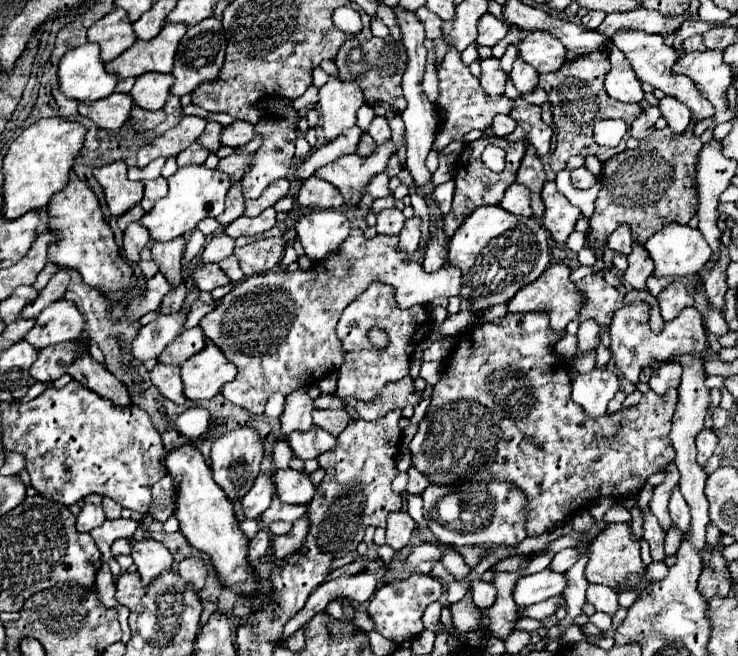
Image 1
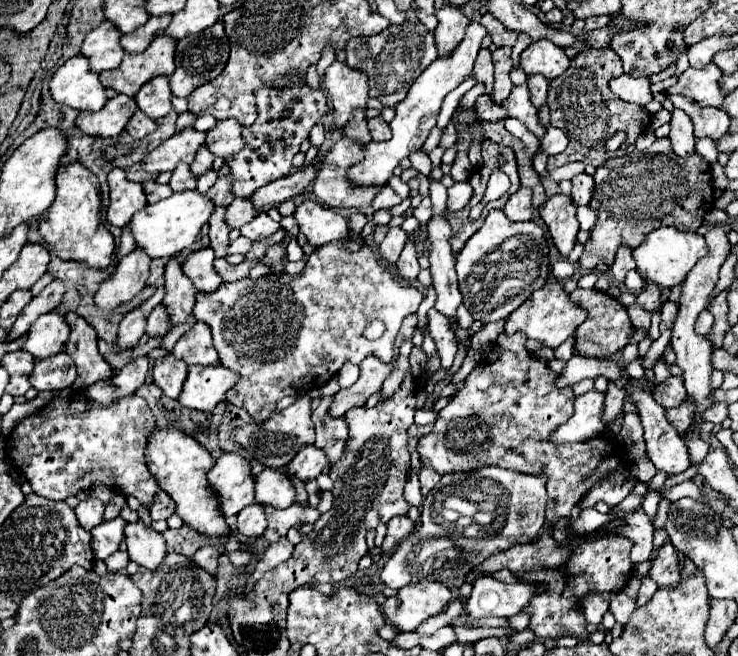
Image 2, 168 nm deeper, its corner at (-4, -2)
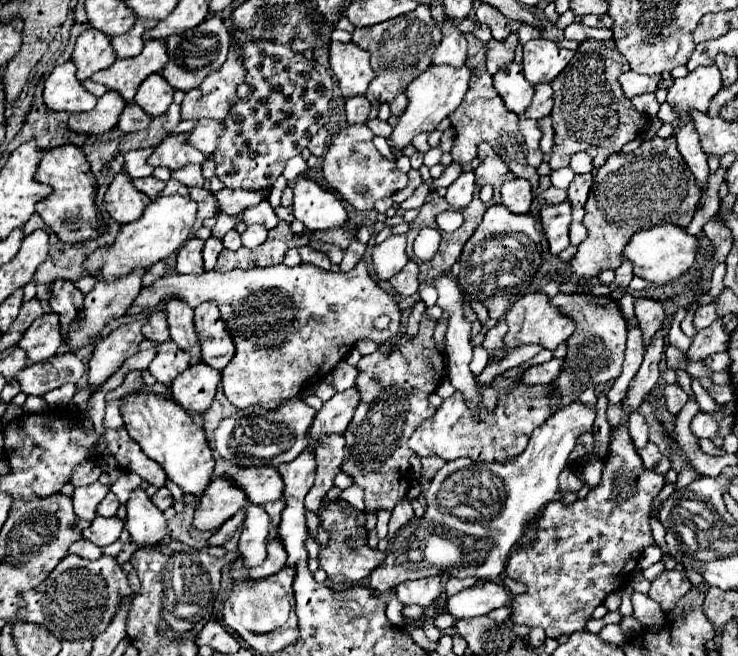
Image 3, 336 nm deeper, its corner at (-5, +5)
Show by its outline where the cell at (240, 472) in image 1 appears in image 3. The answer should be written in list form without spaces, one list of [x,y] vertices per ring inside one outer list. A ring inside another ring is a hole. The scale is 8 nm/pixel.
[[[228,476],[214,478],[196,506],[192,526],[198,530],[218,530],[246,504],[248,500],[244,498],[244,492],[236,490],[236,486],[228,482]]]

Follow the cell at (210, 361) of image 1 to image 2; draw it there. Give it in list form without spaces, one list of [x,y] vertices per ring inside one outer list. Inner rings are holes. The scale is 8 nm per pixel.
[[[189,365],[179,403],[197,411],[211,411],[239,381],[239,373],[219,365]]]

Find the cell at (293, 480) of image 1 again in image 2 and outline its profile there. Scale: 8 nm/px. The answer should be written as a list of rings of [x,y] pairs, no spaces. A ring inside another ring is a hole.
[[[265,469],[255,477],[255,497],[261,505],[287,509],[295,503],[295,487],[281,469]]]

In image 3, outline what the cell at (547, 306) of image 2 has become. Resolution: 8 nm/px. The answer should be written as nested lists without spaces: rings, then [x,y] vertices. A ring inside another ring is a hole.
[[[526,294],[518,302],[512,304],[512,308],[506,312],[506,324],[508,332],[504,336],[504,346],[508,350],[526,346],[526,344],[540,344],[546,350],[556,350],[558,344],[566,342],[574,332],[574,322],[564,318],[564,314],[556,314],[552,306],[548,306],[548,296],[544,294]]]

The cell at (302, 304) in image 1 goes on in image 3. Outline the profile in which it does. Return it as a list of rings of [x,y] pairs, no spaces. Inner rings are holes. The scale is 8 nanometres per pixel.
[[[364,260],[346,274],[324,272],[312,264],[294,268],[278,264],[230,272],[210,270],[200,276],[170,274],[142,288],[126,314],[154,310],[162,300],[166,302],[170,298],[180,298],[190,308],[206,300],[218,302],[236,344],[236,356],[222,372],[224,394],[236,408],[278,408],[282,402],[318,384],[324,374],[332,372],[334,366],[348,356],[358,340],[370,338],[376,344],[384,344],[400,330],[400,308],[396,298],[386,294],[370,278]],[[378,316],[390,318],[386,330],[374,328]]]

